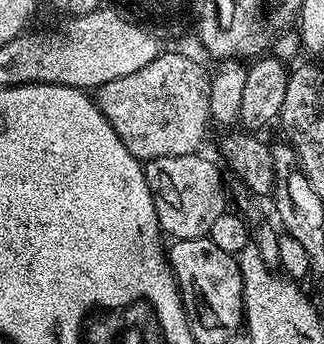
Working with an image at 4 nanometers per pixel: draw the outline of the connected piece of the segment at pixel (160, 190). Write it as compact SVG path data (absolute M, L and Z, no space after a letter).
M184 154L147 160L144 164L148 190L156 206L158 226L174 240L209 237L212 222L228 211L226 188L222 185L223 169L203 154Z

